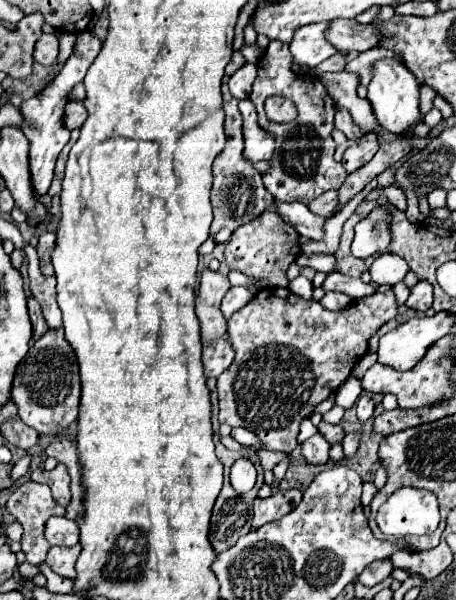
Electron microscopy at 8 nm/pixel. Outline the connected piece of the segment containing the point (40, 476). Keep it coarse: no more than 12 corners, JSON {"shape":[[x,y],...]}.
{"shape":[[64,464],[32,470],[34,482],[48,484],[60,506],[70,502],[70,476]]}

